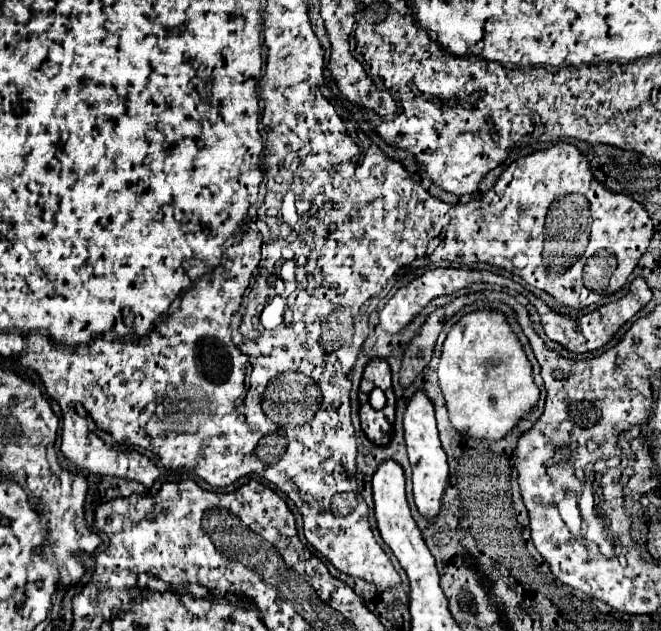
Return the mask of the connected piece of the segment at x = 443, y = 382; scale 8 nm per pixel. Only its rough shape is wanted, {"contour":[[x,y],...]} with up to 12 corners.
{"contour":[[500,310],[450,328],[438,378],[452,426],[506,436],[540,396]]}

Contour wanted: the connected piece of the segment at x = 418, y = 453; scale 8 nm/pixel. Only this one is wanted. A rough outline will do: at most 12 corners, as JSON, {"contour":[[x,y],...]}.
{"contour":[[418,390],[404,412],[414,502],[440,512],[448,480],[434,406]]}

